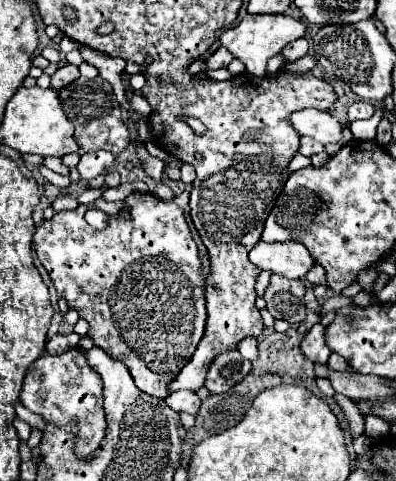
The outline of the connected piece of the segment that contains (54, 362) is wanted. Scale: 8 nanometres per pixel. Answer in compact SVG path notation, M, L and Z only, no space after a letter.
M70 348L62 354L42 354L24 378L20 402L30 412L40 414L46 422L54 422L54 426L76 424L78 434L74 452L82 460L92 456L104 438L106 418L102 406L102 382L100 374L88 366L86 350L82 348Z

